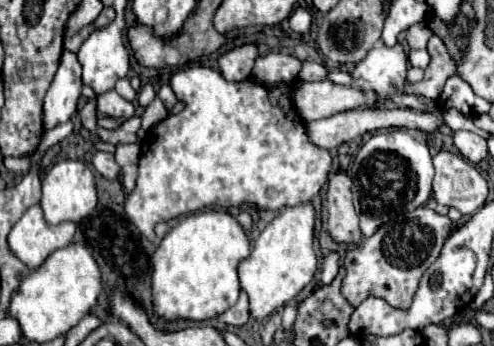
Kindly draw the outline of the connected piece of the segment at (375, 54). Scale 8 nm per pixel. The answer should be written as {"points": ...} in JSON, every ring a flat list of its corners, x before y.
{"points":[[397,43,393,49,389,47,375,47,367,53,367,57,355,65,353,69,353,81,361,91,375,91,375,95,397,103,399,107,411,107,411,109,421,109,421,111,435,111,437,104,432,101,430,104,423,104,415,95,407,95,403,91,405,85,405,71,407,71,407,55,403,51,403,47]]}

